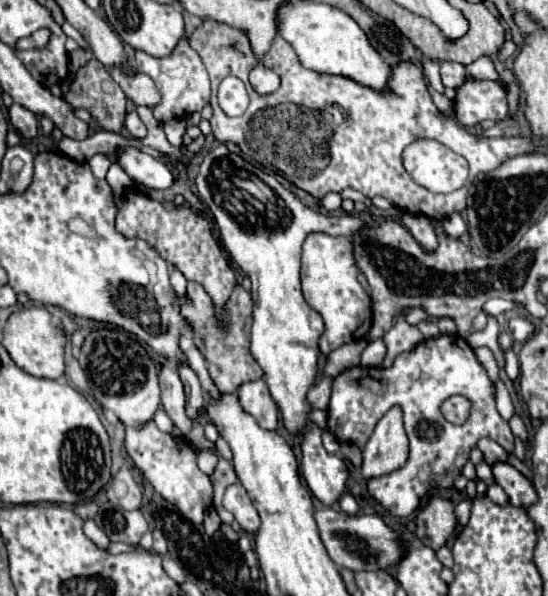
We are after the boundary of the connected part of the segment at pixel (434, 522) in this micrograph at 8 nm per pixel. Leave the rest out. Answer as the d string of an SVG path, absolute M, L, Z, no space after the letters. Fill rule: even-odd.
M434 497L418 515L416 519L416 537L424 541L430 549L438 551L446 545L446 541L452 537L456 527L456 515L454 505L448 499Z

